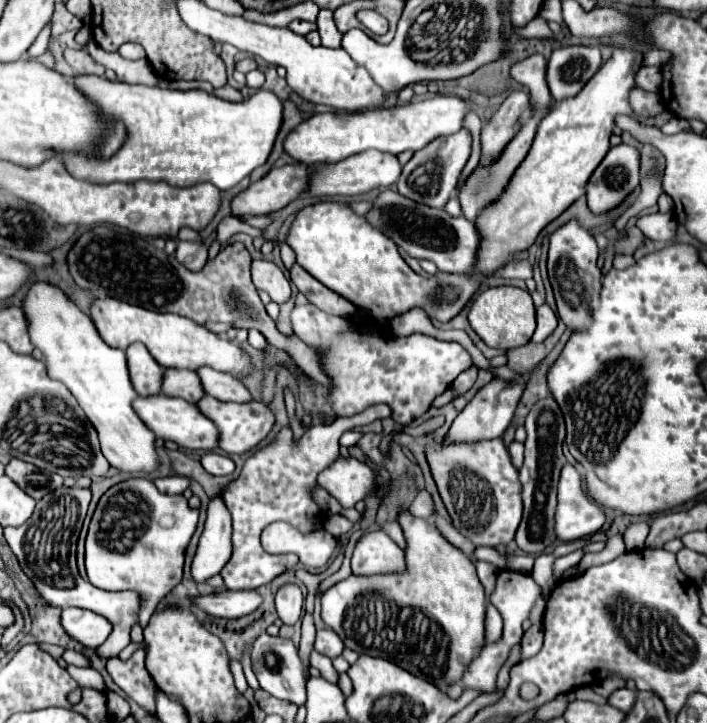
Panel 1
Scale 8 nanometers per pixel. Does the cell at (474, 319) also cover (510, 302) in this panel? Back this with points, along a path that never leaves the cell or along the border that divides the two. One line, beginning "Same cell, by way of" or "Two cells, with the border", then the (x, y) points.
Same cell, by way of (488, 309)

